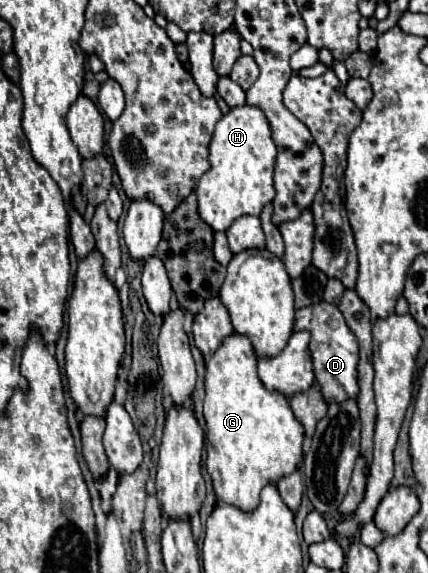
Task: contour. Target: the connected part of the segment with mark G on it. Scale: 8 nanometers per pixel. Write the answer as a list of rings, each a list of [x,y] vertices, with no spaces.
[[[232,334],[222,346],[206,356],[206,470],[212,478],[212,486],[218,502],[230,504],[242,512],[252,512],[260,504],[260,490],[266,484],[276,484],[280,478],[292,474],[302,460],[304,428],[296,422],[288,398],[278,392],[268,392],[256,374],[256,354],[246,336]]]

